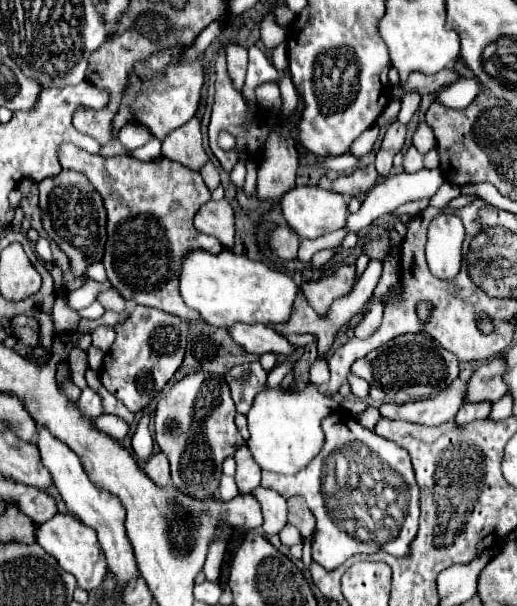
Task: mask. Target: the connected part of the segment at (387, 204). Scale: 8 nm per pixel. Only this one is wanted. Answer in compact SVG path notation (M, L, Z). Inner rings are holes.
M439 168L437 169L421 169L417 173L401 173L398 175L389 175L387 179L381 179L381 183L377 183L365 197L361 209L355 213L355 215L349 215L347 217L347 229L349 231L355 231L359 233L361 229L369 227L375 219L379 219L381 215L387 215L389 211L393 211L396 208L419 200L422 198L431 198L439 187L444 183L444 178Z

